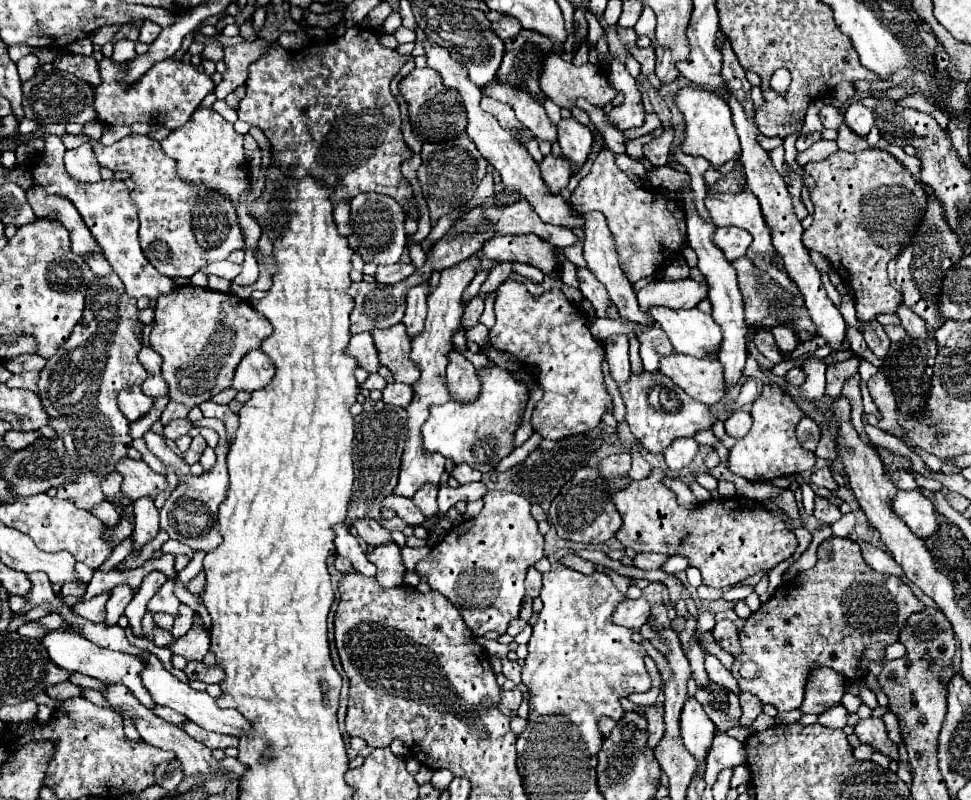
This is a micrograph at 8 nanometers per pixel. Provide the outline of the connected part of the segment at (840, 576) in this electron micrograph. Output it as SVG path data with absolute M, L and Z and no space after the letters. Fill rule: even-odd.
M828 537L818 547L818 563L778 587L774 597L770 597L756 613L752 613L744 621L744 629L740 631L742 655L736 657L730 671L742 691L748 691L756 695L762 703L776 707L778 713L792 711L802 705L806 679L814 667L830 667L842 673L846 677L846 683L860 681L868 673L868 663L882 661L886 645L896 643L908 617L922 609L924 603L912 593L912 589L900 577L874 571L864 561L860 547L854 541L846 537ZM738 659L758 663L762 667L762 675L754 681L742 679L738 673Z

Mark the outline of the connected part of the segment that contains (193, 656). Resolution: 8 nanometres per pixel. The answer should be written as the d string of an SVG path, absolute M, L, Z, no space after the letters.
M195 612L192 629L184 637L180 637L174 645L167 647L172 649L172 653L182 655L186 661L202 661L204 655L208 653L208 647L210 647L210 637L208 637L208 633L204 633L198 627L198 618L199 615Z

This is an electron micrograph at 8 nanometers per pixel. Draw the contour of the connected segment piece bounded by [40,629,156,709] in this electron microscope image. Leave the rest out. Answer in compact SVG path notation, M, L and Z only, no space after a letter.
M62 629L58 631L48 631L48 637L42 637L40 639L42 645L48 649L48 655L52 657L52 663L54 665L60 665L62 669L66 669L68 673L84 673L84 675L90 675L90 677L96 677L100 681L120 681L124 683L132 695L148 709L156 707L156 703L152 701L150 693L144 691L144 685L140 681L140 671L144 669L144 663L140 657L134 657L134 655L128 655L128 653L120 653L120 651L110 651L110 649L102 649L94 643L90 643L88 639L84 639L82 635L76 635L76 633L64 633Z

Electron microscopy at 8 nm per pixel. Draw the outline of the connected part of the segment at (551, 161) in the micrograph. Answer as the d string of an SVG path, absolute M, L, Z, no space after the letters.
M546 155L542 165L540 165L544 183L550 187L552 193L560 193L560 189L564 189L572 177L572 163L566 157L554 157L554 155Z

